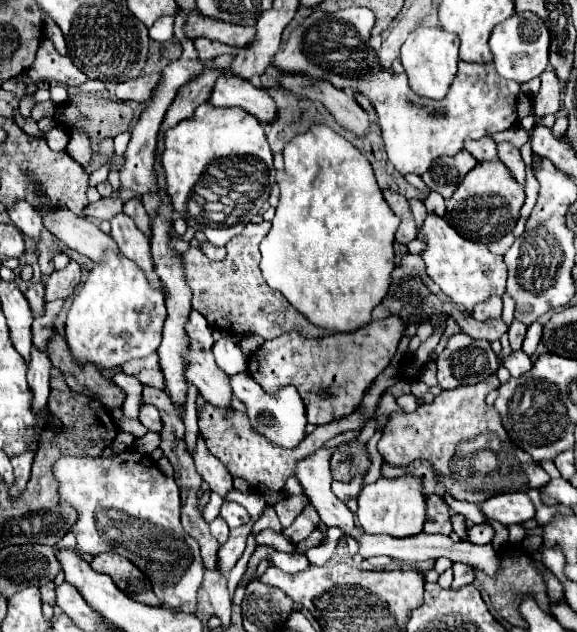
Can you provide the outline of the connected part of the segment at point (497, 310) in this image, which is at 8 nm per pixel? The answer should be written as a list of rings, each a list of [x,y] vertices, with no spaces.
[[[491,296],[489,300],[481,302],[475,306],[475,312],[473,312],[473,318],[475,320],[491,320],[491,318],[501,318],[501,310],[503,310],[503,302],[499,296]]]

